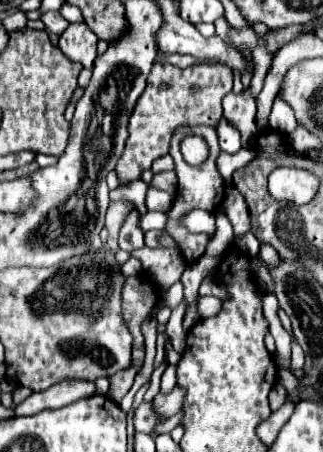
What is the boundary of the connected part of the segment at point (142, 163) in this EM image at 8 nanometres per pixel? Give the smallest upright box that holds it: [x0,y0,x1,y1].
[116,62,232,184]

